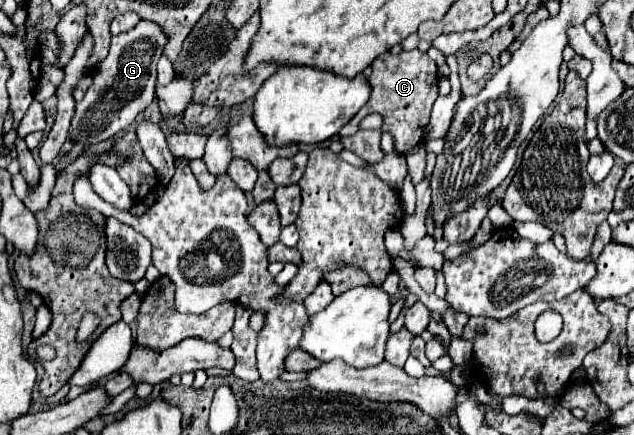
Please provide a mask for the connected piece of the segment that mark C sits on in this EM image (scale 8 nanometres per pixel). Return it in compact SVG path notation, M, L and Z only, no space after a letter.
M384 52L372 62L372 76L368 78L372 86L370 100L360 108L360 112L340 130L340 136L354 134L360 126L360 120L372 112L382 114L388 132L394 136L396 152L406 154L426 138L426 128L430 122L430 110L438 98L438 70L436 62L430 60L424 52L400 52L398 56Z

